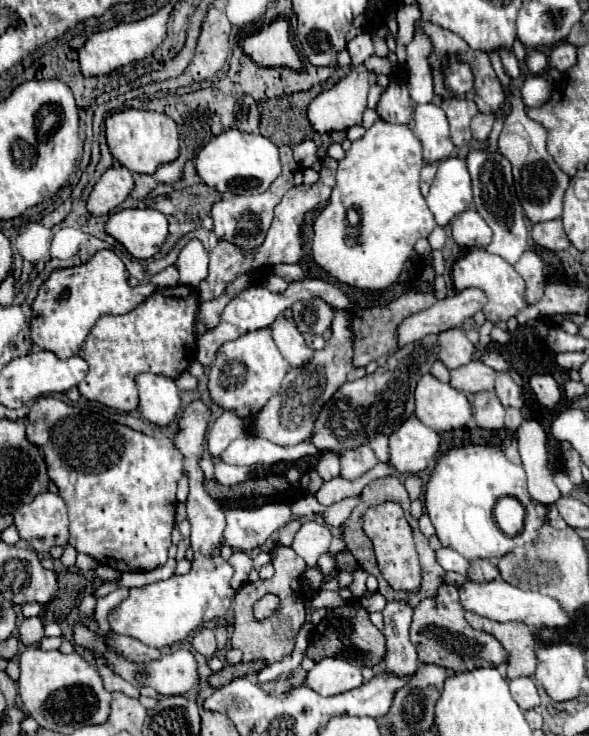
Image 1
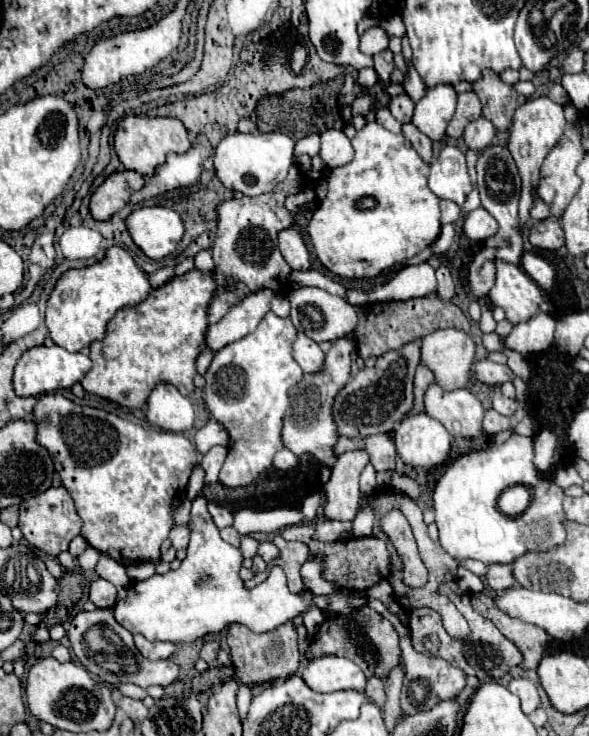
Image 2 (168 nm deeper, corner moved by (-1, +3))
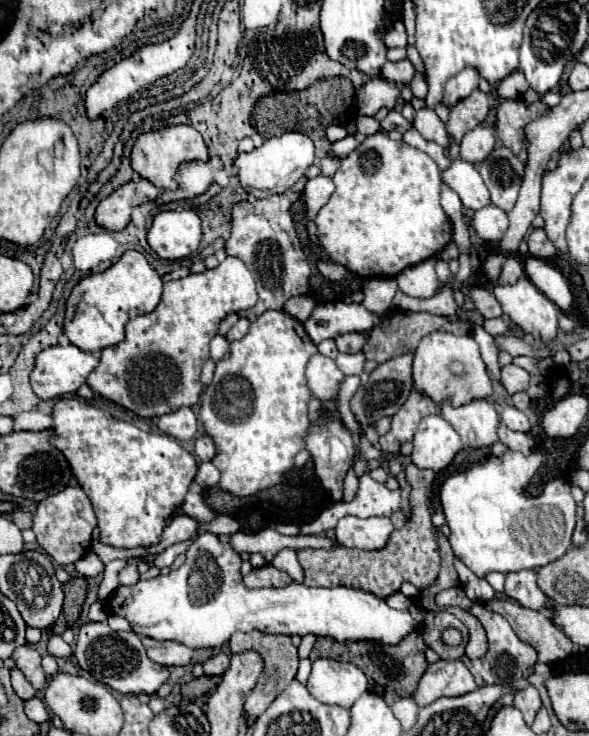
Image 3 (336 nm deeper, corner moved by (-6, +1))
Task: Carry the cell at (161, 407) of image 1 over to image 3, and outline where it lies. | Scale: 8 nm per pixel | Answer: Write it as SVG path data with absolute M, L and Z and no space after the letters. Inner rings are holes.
M183 407L175 413L163 415L157 421L157 427L161 429L161 433L179 439L179 441L189 441L195 437L197 433L197 417L189 407Z

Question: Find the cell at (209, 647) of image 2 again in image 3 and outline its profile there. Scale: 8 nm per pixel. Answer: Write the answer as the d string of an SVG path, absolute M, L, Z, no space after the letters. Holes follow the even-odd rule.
M217 653L215 657L211 657L203 663L205 675L217 675L219 677L227 671L227 667L229 667L229 655L225 655L225 653Z

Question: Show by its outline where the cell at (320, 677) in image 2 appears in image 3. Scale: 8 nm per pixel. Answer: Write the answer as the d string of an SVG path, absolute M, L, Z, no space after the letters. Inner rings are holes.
M317 659L313 663L307 689L321 703L349 709L367 691L367 679L353 663Z

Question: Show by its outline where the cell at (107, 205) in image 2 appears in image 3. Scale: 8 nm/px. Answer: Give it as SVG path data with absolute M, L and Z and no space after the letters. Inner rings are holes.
M147 179L143 183L125 183L99 203L95 211L95 221L103 229L123 231L131 221L131 209L141 203L155 201L159 193L161 191Z

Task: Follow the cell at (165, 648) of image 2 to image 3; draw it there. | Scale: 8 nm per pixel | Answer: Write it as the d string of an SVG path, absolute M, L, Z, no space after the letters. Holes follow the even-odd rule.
M143 637L143 645L147 649L149 659L153 659L163 667L187 665L193 659L193 649L175 641L155 641L151 637Z

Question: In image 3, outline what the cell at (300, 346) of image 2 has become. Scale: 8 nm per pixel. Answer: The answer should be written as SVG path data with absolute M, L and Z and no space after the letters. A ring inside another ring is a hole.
M321 353L313 355L313 359L307 365L307 387L311 395L315 395L321 401L335 399L343 379L345 375L339 371L335 361Z

